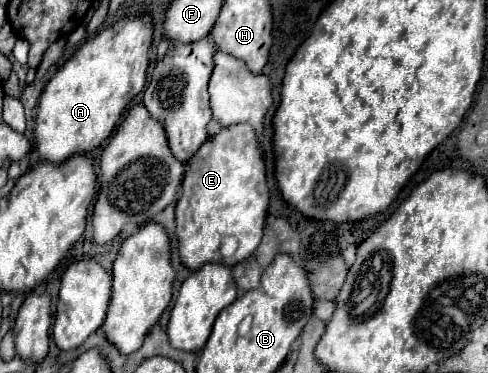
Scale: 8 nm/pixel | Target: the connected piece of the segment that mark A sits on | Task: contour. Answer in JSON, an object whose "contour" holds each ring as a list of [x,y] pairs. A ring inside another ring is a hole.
{"contour":[[[148,16],[144,18],[122,18],[110,28],[102,30],[96,38],[82,44],[70,60],[48,80],[36,112],[36,128],[34,128],[34,146],[42,160],[54,162],[60,166],[74,154],[86,154],[98,148],[118,126],[126,106],[130,100],[142,92],[146,84],[146,70],[150,64],[148,50],[152,44],[152,22]]]}

